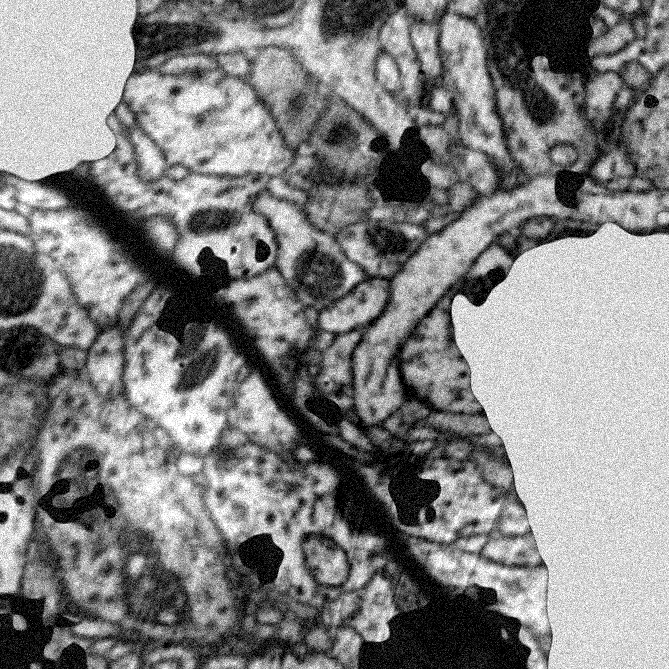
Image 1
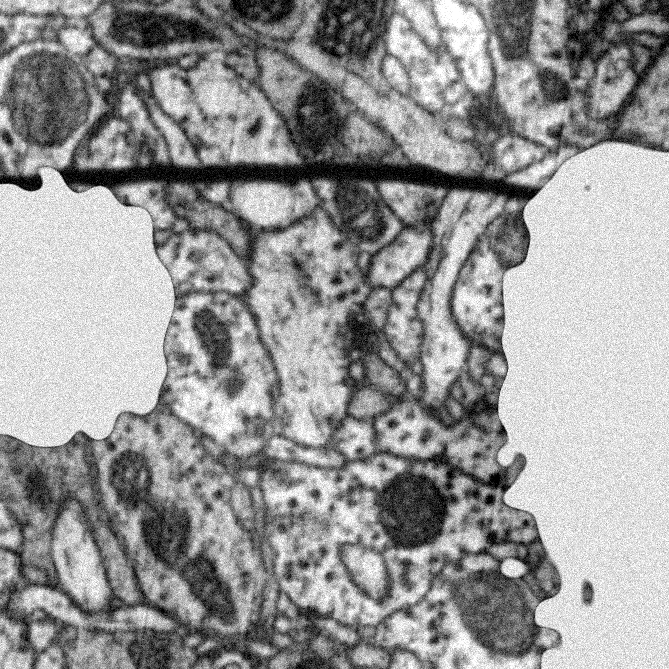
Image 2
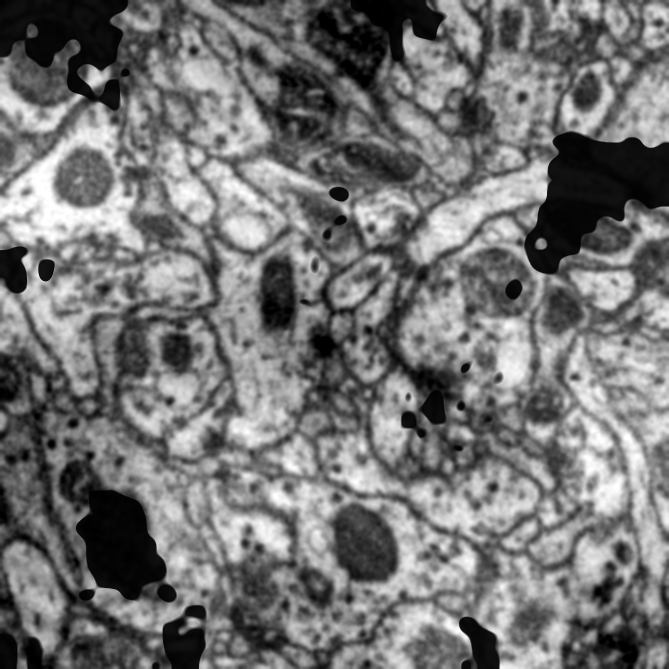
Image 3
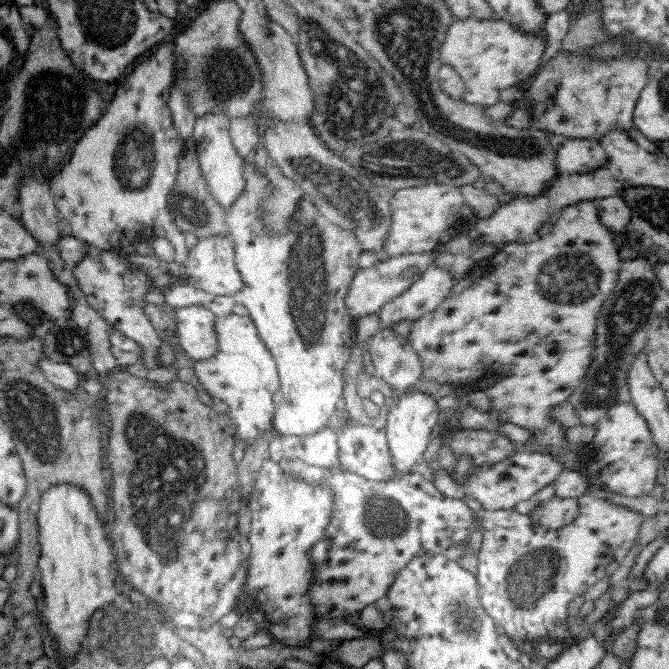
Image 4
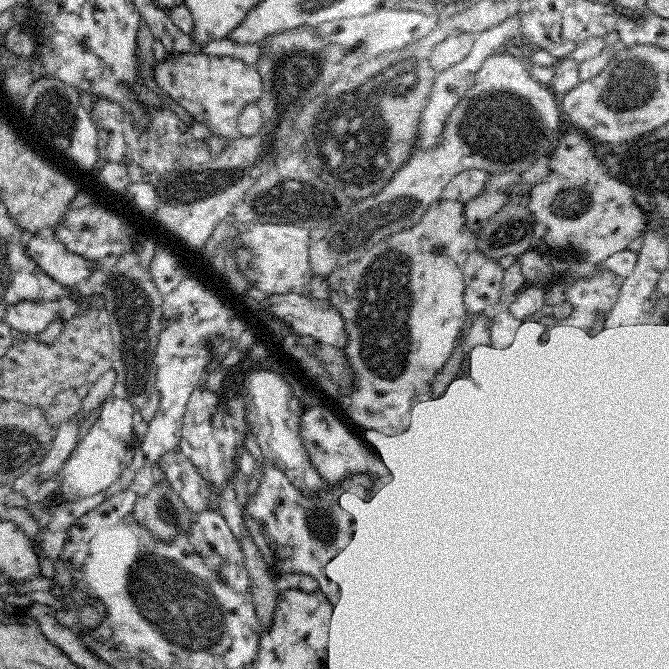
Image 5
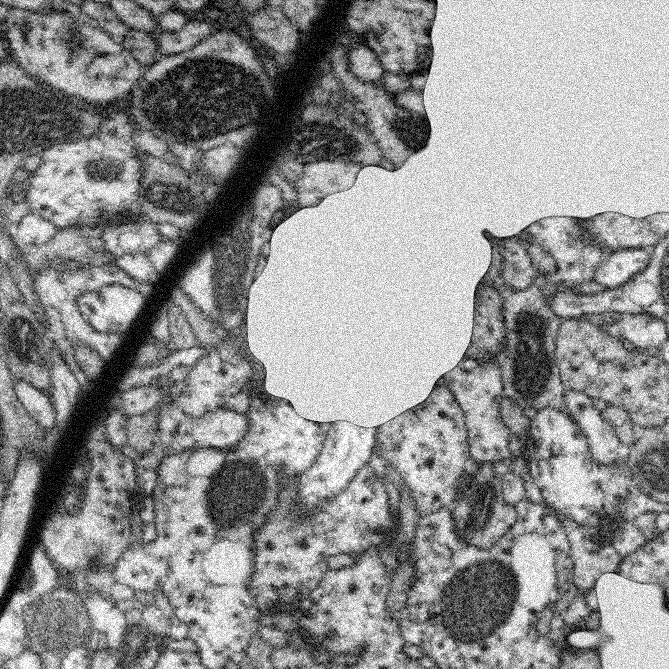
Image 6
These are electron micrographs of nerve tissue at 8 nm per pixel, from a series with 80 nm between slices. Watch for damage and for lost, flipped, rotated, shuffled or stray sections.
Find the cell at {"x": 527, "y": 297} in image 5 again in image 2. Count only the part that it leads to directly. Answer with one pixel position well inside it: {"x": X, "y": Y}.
{"x": 308, "y": 295}

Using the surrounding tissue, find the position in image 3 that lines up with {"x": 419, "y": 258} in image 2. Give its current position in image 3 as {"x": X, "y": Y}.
{"x": 384, "y": 279}

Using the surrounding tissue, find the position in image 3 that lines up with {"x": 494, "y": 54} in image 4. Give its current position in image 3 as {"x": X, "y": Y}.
{"x": 441, "y": 60}

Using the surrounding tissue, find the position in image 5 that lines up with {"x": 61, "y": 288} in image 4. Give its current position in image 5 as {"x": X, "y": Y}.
{"x": 643, "y": 295}

